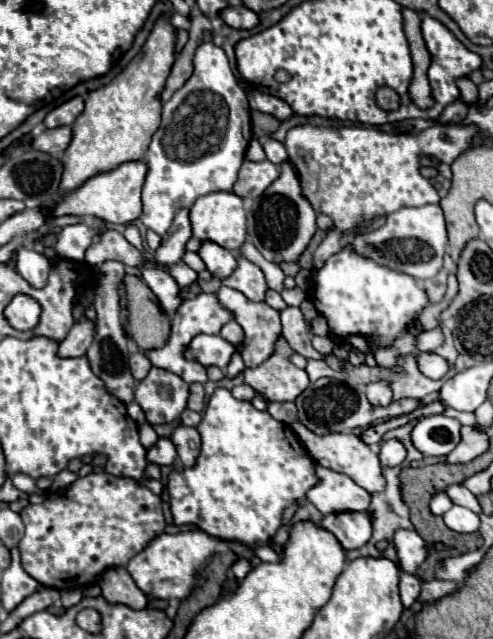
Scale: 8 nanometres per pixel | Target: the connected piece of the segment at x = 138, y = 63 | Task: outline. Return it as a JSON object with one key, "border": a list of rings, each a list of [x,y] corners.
{"border":[[[160,18],[154,24],[154,28],[152,28],[146,44],[138,52],[138,56],[110,84],[106,84],[86,96],[84,110],[72,124],[72,142],[68,144],[68,148],[62,156],[64,172],[62,172],[62,182],[60,182],[60,194],[68,194],[68,192],[80,188],[88,178],[108,172],[108,170],[114,170],[114,168],[118,168],[118,164],[144,160],[150,138],[158,130],[158,124],[160,124],[160,108],[162,108],[160,92],[164,90],[164,82],[174,64],[174,40],[176,40],[176,34],[174,34],[174,28],[170,26],[170,20]]]}

